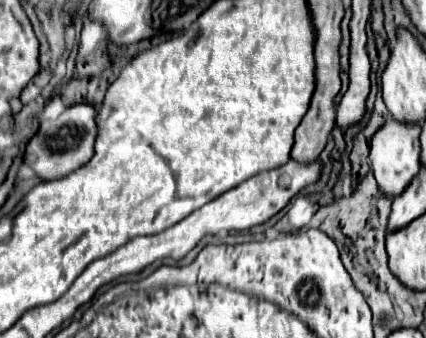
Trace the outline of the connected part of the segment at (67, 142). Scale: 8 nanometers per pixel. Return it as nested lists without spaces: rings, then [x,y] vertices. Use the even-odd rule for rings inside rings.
[[[78,102],[66,108],[56,120],[44,120],[38,134],[28,142],[24,160],[32,164],[34,172],[44,180],[62,178],[80,166],[84,166],[94,156],[94,140],[98,134],[96,126],[96,108],[88,102]]]

